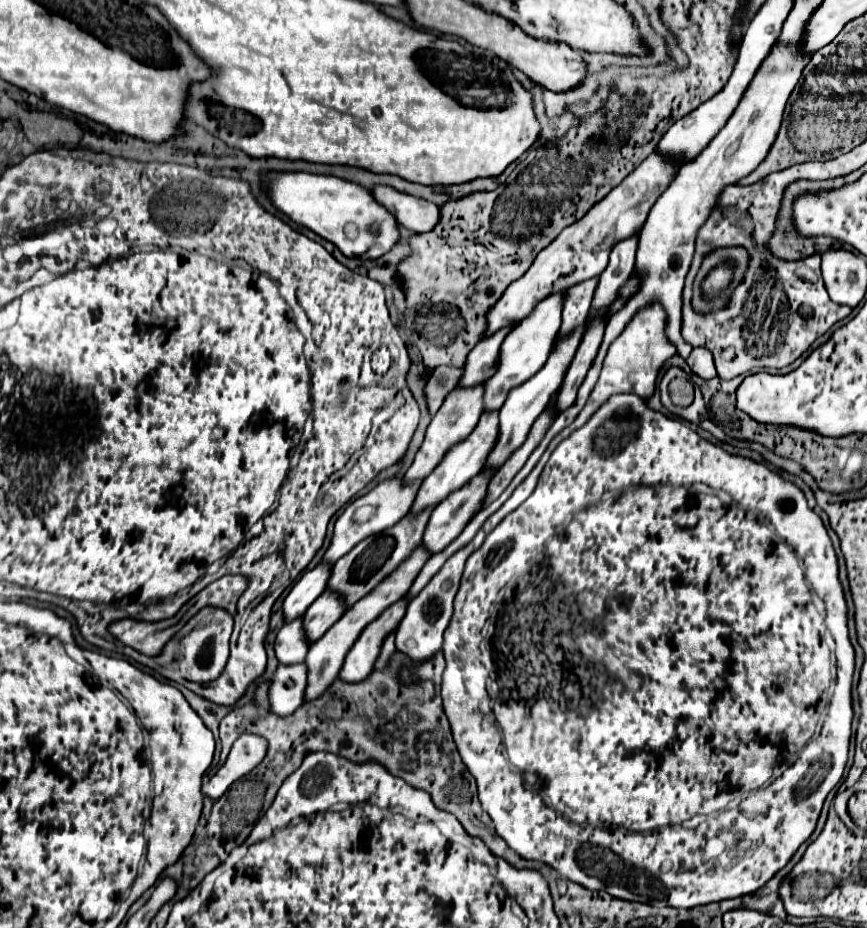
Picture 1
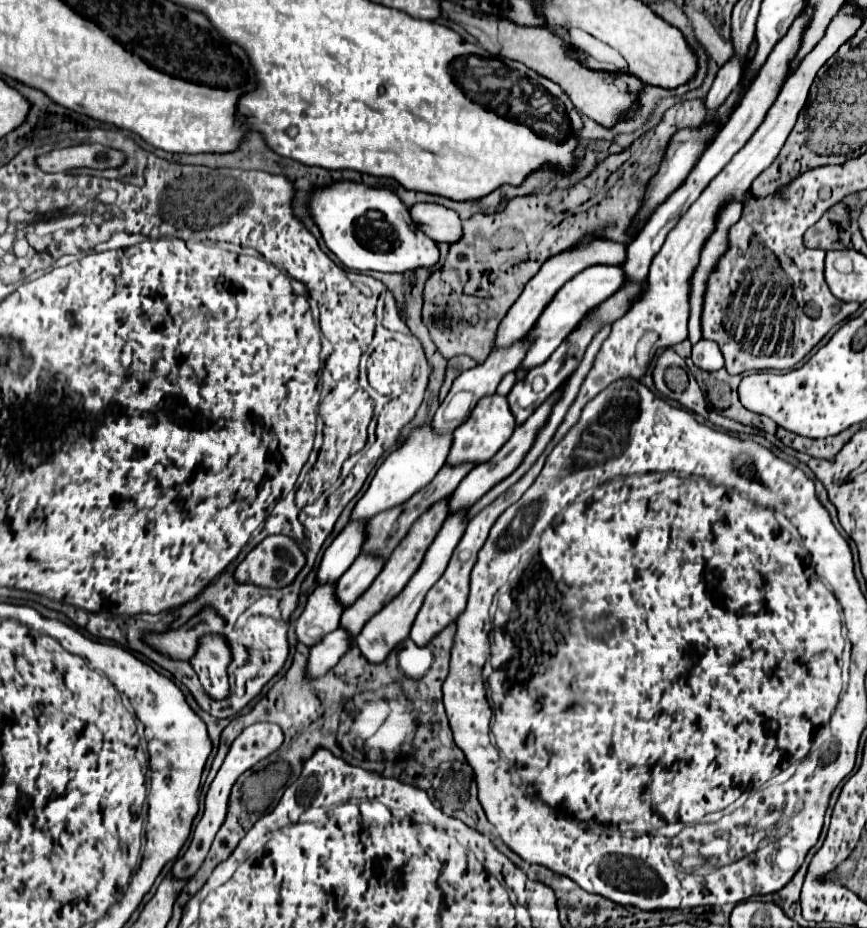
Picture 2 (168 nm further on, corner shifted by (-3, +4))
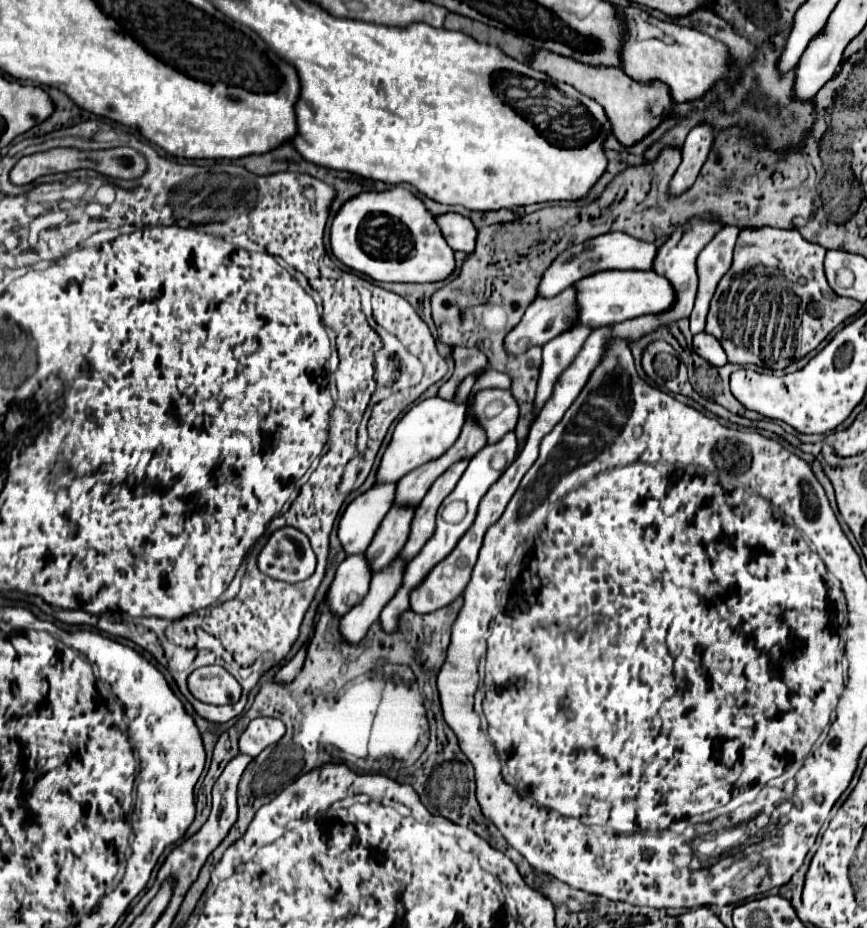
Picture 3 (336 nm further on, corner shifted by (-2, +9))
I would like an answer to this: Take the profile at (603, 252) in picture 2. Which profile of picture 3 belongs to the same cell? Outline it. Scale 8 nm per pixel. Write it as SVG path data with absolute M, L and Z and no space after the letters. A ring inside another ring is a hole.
M609 232L605 236L591 238L583 244L571 246L569 250L565 250L565 254L561 254L561 258L557 258L557 262L553 262L553 266L549 266L549 270L543 274L539 296L551 298L553 294L559 294L567 286L579 282L581 278L603 270L653 270L655 254L657 246L631 238L625 232Z

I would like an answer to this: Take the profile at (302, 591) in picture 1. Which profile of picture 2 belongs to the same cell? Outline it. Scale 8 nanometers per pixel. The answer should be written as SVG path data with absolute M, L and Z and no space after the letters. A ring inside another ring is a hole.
M348 523L342 533L332 541L332 545L324 551L320 561L316 581L320 585L334 583L342 577L342 573L354 563L358 557L358 547L362 545L362 527L364 523Z

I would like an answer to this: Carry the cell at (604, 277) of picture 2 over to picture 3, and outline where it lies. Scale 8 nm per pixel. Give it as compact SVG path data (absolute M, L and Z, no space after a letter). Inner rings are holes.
M607 270L605 274L593 274L589 278L583 278L575 286L577 302L581 302L581 318L577 320L577 324L587 324L591 328L607 326L613 322L625 322L647 314L663 314L671 310L677 300L671 282L653 270Z

